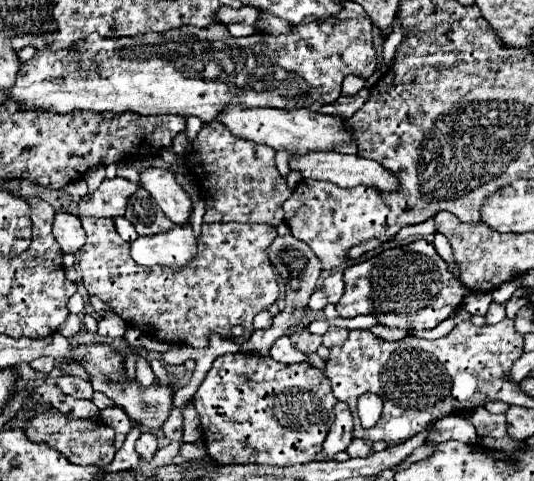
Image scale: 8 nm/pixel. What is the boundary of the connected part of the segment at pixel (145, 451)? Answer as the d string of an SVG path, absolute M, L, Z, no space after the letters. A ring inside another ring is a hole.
M149 431L141 433L141 437L137 439L137 445L135 445L135 449L137 449L137 453L139 453L141 457L145 457L145 459L149 461L149 459L153 457L155 449L157 449L157 437L155 437L155 435L151 435Z

